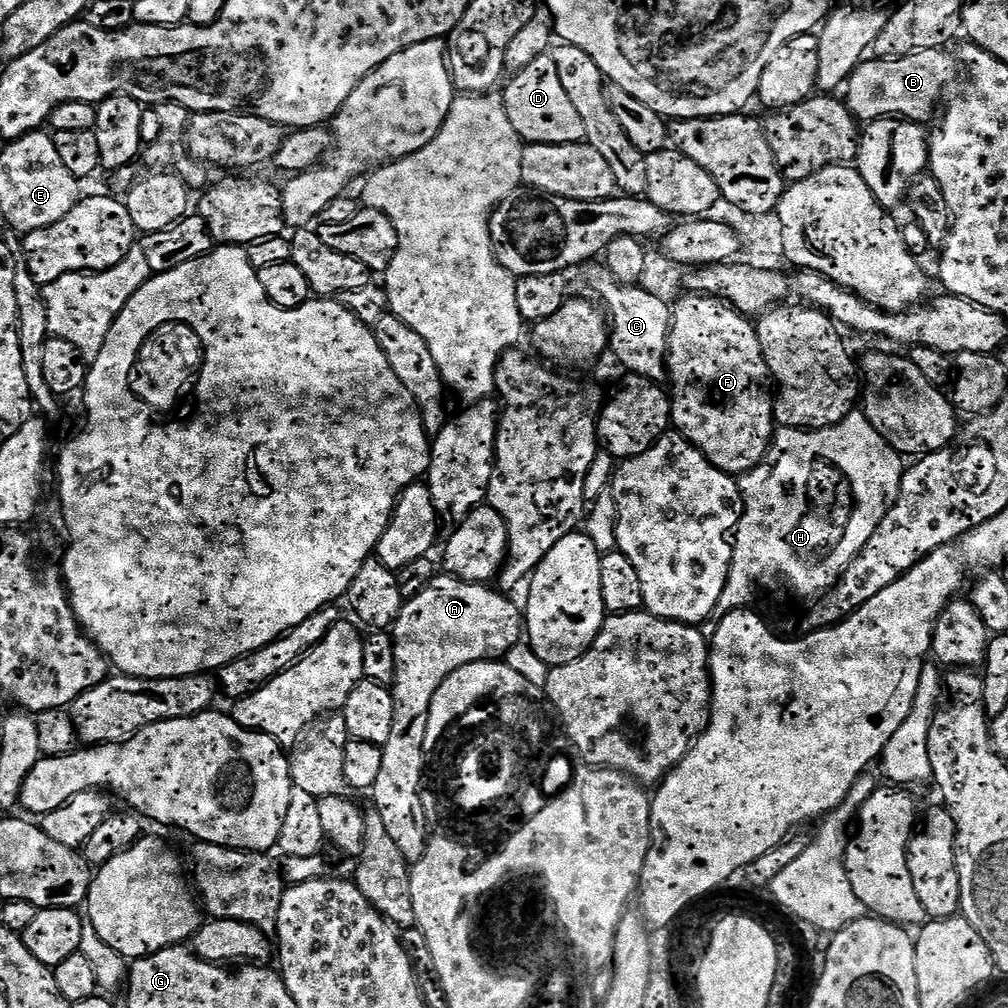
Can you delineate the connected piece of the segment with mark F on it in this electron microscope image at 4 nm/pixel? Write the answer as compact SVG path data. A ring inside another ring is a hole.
M684 294L677 304L671 305L672 329L668 339L668 374L667 379L672 380L670 387L670 399L672 401L672 423L671 427L681 436L685 436L690 443L697 448L715 468L720 468L729 474L743 474L752 468L757 468L768 453L768 447L772 445L774 435L774 392L770 387L770 377L766 358L762 354L762 346L758 342L755 323L749 317L736 311L731 304L717 300L715 296L702 296L699 294Z

